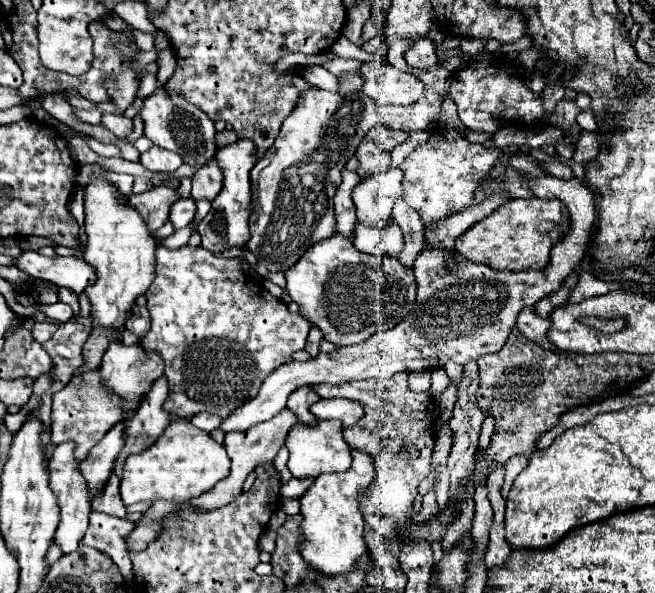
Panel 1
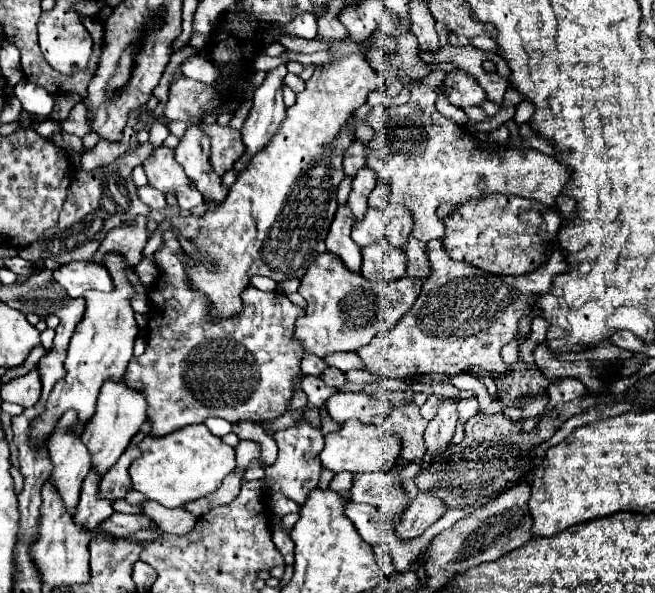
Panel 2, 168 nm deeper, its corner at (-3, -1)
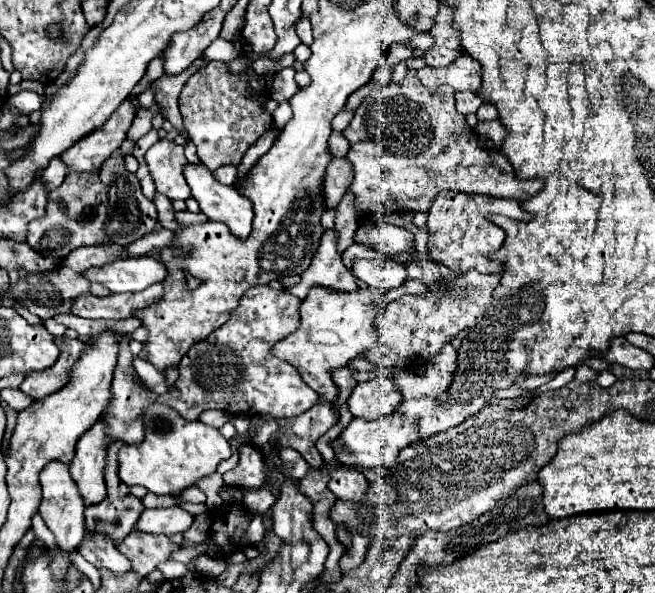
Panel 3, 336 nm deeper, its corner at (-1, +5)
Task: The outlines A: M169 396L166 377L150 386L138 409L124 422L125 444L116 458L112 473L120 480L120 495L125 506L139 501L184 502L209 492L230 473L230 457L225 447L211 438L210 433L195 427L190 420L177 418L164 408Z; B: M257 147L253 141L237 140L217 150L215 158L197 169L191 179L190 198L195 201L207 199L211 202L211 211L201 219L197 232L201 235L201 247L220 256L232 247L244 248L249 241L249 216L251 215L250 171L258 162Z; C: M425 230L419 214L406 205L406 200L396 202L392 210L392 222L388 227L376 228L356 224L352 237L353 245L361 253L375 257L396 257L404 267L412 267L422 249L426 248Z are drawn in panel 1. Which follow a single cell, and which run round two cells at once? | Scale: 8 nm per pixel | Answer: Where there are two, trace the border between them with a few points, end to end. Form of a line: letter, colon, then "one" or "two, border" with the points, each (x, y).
A: two, border (172, 416), (167, 426), (147, 448), (138, 453), (131, 453), (124, 460), (120, 480)
B: two, border (215, 157), (220, 166), (222, 181), (219, 192), (211, 202)
C: two, border (392, 222), (398, 227), (403, 241), (401, 251), (396, 258)

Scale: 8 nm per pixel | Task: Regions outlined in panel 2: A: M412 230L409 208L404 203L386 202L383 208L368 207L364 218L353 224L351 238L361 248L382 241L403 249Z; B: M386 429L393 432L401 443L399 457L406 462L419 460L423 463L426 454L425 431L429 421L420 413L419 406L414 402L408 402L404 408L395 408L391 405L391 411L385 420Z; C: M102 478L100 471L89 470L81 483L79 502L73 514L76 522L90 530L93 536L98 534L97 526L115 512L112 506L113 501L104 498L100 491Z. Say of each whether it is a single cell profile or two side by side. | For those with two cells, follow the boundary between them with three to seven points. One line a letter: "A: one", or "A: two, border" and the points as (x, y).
A: one
B: one
C: one

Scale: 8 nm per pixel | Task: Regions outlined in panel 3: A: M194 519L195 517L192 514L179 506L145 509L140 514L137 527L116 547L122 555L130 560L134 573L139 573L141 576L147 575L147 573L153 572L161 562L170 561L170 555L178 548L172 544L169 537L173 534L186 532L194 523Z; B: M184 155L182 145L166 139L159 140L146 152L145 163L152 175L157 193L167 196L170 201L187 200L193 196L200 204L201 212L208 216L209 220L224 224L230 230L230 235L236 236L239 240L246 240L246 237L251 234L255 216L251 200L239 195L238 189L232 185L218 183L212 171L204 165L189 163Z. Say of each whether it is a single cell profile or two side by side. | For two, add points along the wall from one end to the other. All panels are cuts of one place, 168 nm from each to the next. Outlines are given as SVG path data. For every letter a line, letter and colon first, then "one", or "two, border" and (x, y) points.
A: two, border (135, 528), (145, 533), (164, 534), (168, 537)
B: two, border (188, 162), (184, 166), (184, 177), (191, 195)

